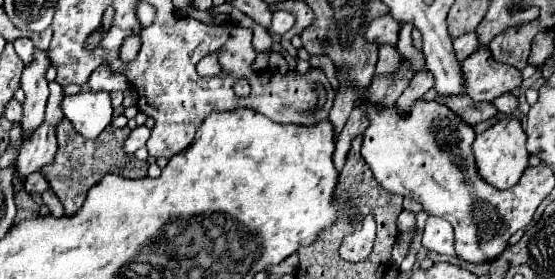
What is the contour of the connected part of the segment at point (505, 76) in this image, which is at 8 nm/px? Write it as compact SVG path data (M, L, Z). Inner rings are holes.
M481 46L467 60L463 60L465 94L475 102L491 102L503 92L521 86L523 76L515 66L503 66L491 58L491 52Z

